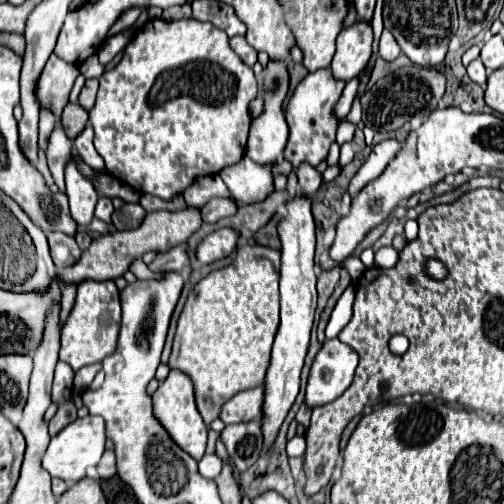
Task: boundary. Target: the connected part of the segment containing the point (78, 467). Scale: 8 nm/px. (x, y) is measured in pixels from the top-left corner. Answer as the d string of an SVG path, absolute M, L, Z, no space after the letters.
M86 416L86 418L74 420L72 424L68 424L60 434L56 434L50 440L50 446L48 446L48 450L42 458L42 464L50 472L50 476L62 478L62 480L68 480L68 484L74 484L74 482L82 480L86 476L86 472L100 462L104 450L106 450L106 424L104 424L104 418Z

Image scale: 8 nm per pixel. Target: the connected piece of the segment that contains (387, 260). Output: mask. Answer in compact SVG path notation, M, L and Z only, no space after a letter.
M384 246L376 252L376 266L378 268L392 268L398 262L398 252L392 246Z

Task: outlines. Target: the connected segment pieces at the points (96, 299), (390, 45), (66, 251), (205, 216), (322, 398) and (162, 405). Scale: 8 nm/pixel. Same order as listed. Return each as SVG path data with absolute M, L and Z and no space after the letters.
M86 280L84 284L78 284L76 304L70 312L68 322L62 328L62 348L60 348L60 360L68 362L72 370L80 370L82 366L102 362L106 356L116 352L118 342L118 330L120 330L120 290L116 284L110 282L94 282Z
M384 30L382 36L380 36L380 50L378 50L378 54L380 54L386 62L392 62L392 60L396 60L396 58L400 56L400 52L402 52L402 50L400 50L398 42L394 40L392 32Z
M52 232L48 234L48 242L50 242L51 257L57 269L73 265L82 256L82 250L72 236L66 236L62 232Z
M210 200L202 210L202 220L204 222L218 222L222 218L228 218L228 216L234 216L236 212L236 204L232 204L232 200Z
M326 340L310 370L306 404L314 408L336 400L350 386L356 366L358 354L348 348L348 344L342 344L340 340Z
M170 370L168 378L164 382L160 382L158 390L152 394L152 400L154 400L154 412L156 412L156 418L164 424L164 428L168 430L168 434L172 436L172 440L184 448L194 460L200 460L204 456L204 450L206 450L206 434L208 434L208 428L206 424L202 422L202 416L196 408L196 398L194 398L194 384L190 380L190 376L186 376L184 372L180 370Z

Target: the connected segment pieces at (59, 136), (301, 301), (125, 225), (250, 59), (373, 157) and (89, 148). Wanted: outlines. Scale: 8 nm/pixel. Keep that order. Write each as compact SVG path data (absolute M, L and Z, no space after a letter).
M56 126L48 140L48 166L60 190L64 190L64 168L72 156L72 140L66 136L62 126Z
M296 196L286 204L288 216L278 224L278 234L282 240L282 268L280 268L280 328L272 348L272 360L266 376L264 394L264 448L272 444L276 432L294 404L300 390L300 370L304 366L304 356L308 352L310 330L316 310L316 268L314 268L314 218L310 212L310 198Z
M124 204L120 210L112 214L112 222L116 230L134 230L142 224L146 212L140 204Z
M236 36L236 38L232 38L230 40L230 46L232 46L232 50L248 64L248 66L254 66L256 64L256 60L258 60L258 52L246 42L246 38L244 36Z
M384 140L384 142L376 144L374 150L370 152L368 160L362 164L358 174L352 178L350 188L348 188L350 196L356 196L368 182L376 180L386 170L386 166L394 160L394 156L398 154L400 148L402 148L402 144L398 140Z
M88 124L88 126L84 128L84 132L74 140L74 148L76 148L76 152L80 154L80 158L82 158L86 164L90 164L94 170L104 170L104 160L102 160L100 154L96 152L92 140L94 140L94 130L92 130L92 126Z

